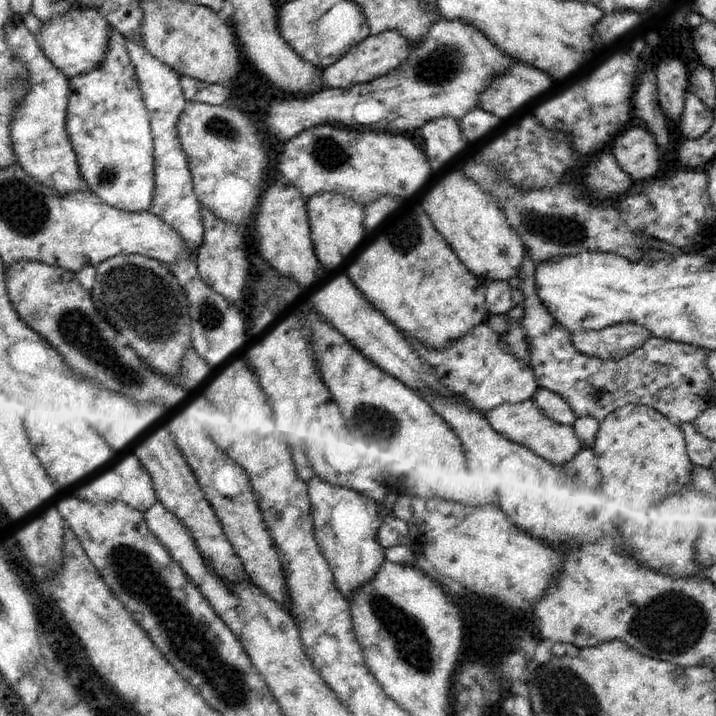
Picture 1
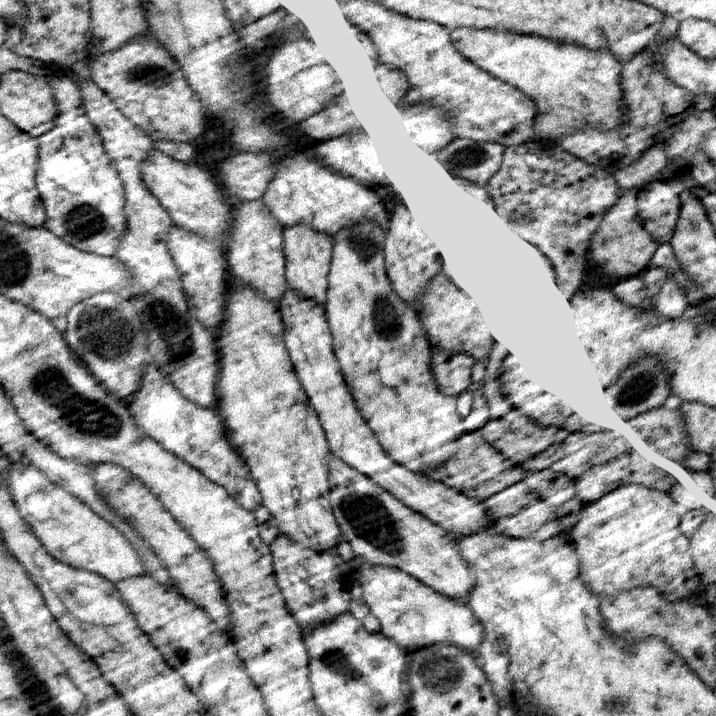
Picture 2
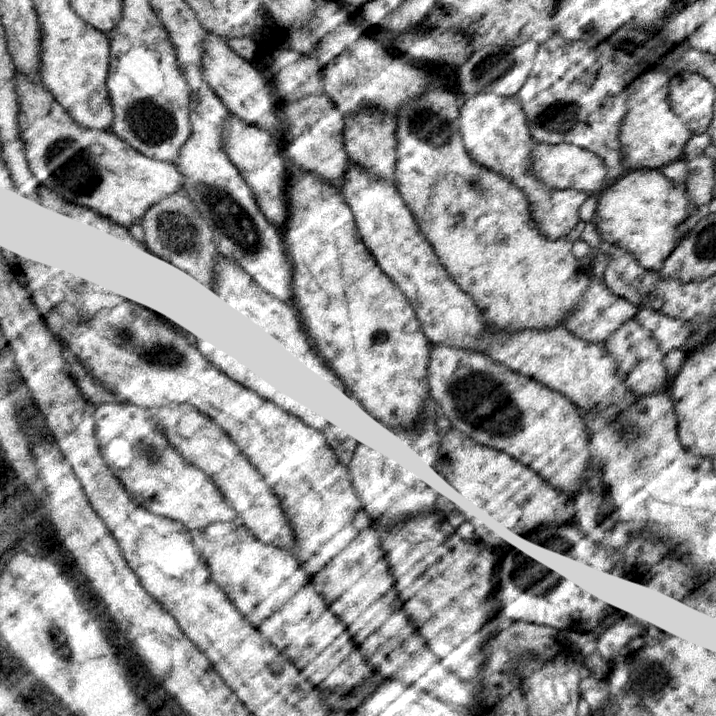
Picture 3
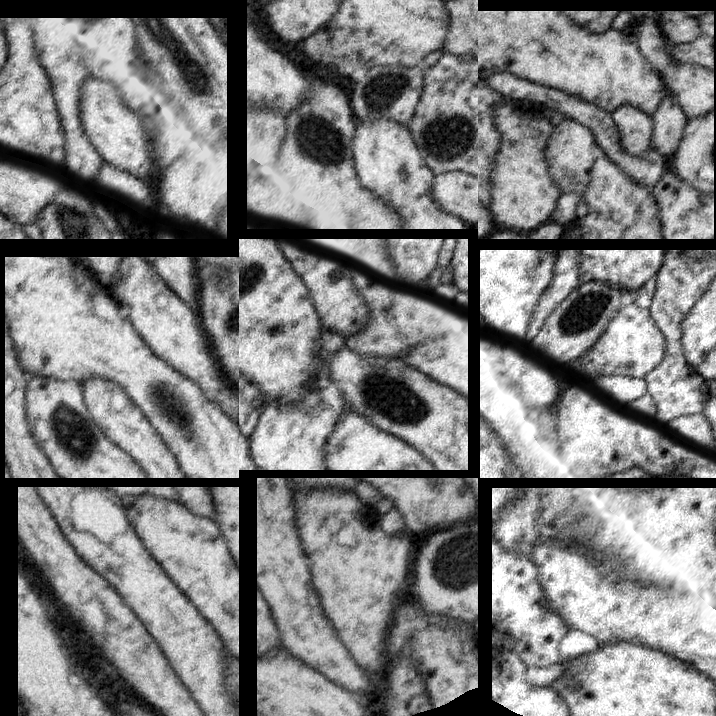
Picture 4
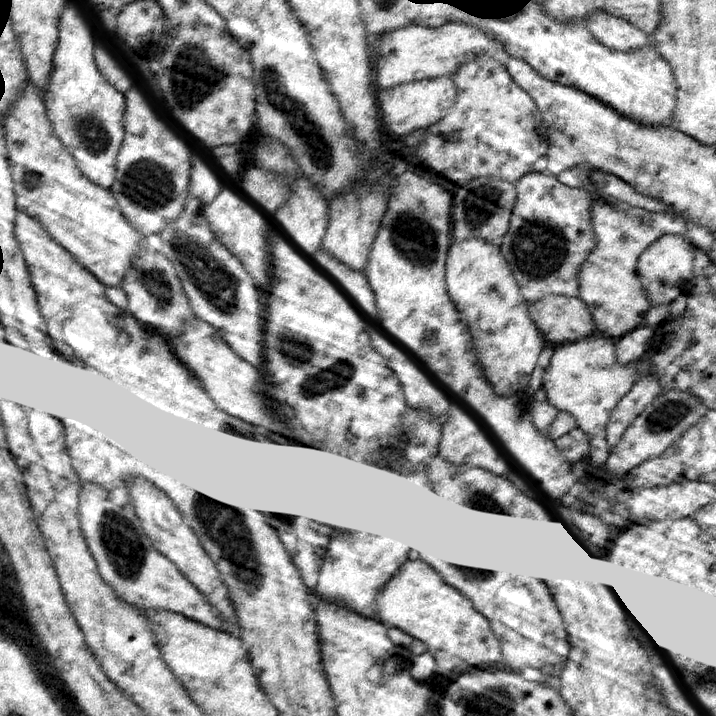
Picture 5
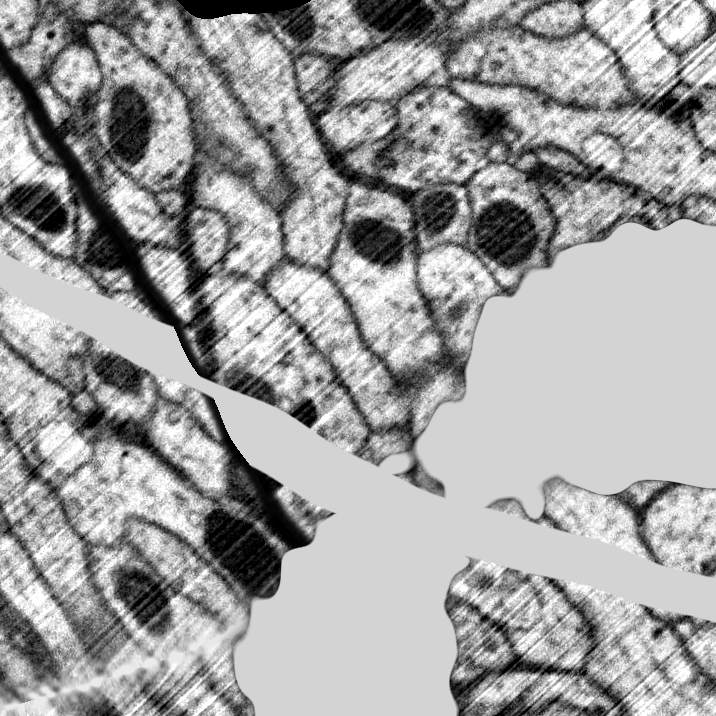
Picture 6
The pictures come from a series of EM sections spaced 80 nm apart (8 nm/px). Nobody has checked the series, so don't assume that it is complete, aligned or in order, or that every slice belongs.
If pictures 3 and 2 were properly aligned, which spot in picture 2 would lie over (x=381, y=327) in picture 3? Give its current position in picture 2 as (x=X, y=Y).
(x=293, y=435)

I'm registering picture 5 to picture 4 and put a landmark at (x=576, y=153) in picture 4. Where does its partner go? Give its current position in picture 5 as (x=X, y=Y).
(x=677, y=259)

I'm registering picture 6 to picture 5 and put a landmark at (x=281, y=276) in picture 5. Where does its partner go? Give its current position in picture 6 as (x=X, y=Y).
(x=228, y=327)

